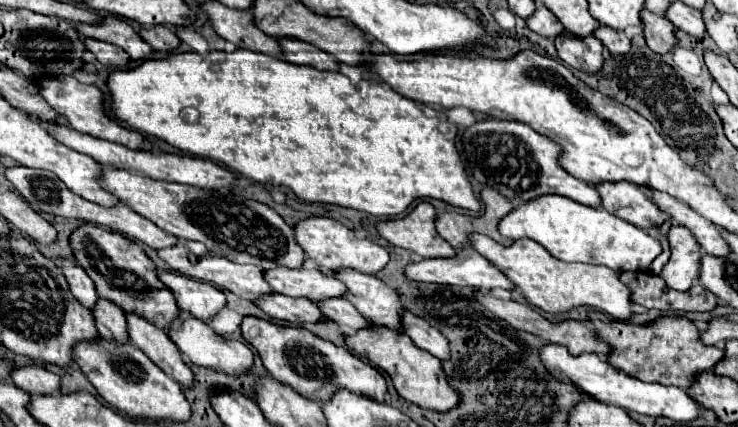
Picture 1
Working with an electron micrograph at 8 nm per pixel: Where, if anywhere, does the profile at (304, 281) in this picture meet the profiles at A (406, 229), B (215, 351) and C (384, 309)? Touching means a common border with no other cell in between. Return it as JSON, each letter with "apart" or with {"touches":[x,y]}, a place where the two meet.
{"A":"apart","B":"apart","C":{"touches":[343,283]}}

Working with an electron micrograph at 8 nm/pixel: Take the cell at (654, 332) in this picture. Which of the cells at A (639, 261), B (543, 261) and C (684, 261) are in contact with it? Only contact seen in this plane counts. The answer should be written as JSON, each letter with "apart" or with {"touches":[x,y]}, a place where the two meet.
{"A":"apart","B":{"touches":[609,315]},"C":"apart"}

